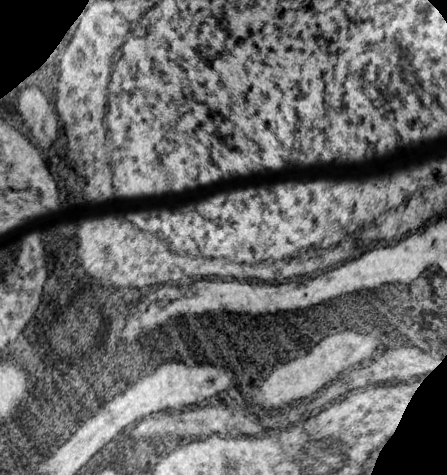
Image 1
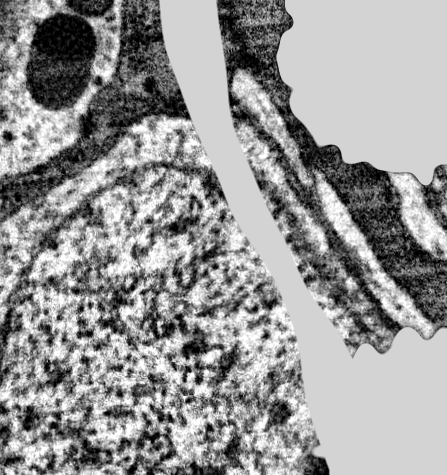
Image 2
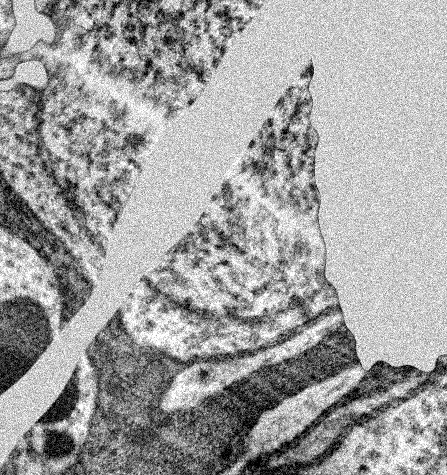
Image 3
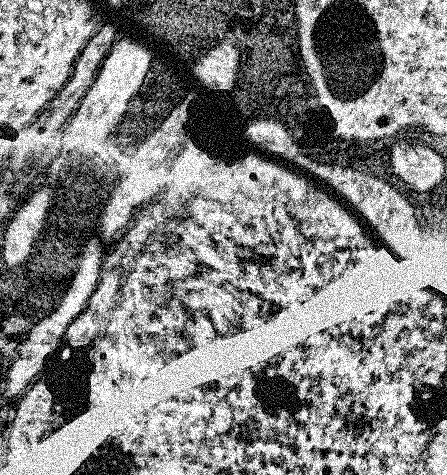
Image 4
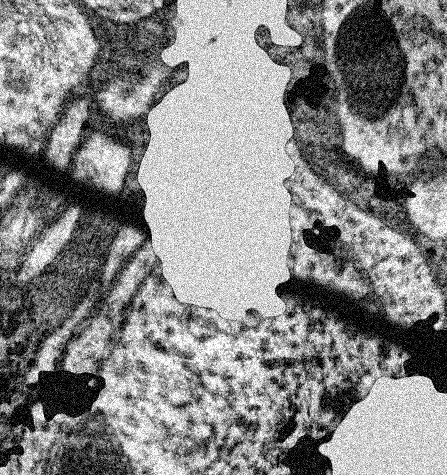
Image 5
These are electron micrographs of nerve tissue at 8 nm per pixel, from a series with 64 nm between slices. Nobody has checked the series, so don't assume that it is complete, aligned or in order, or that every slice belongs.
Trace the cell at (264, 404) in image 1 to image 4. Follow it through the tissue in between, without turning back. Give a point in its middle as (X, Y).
(26, 225)

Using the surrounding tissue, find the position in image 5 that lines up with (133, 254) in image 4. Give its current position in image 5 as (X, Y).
(142, 268)

